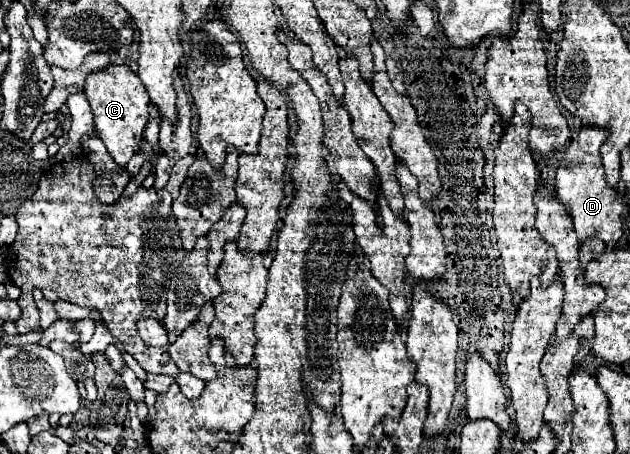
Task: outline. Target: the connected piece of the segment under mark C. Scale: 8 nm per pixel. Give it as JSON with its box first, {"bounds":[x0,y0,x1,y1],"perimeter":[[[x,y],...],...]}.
{"bounds":[83,63,149,167],"perimeter":[[[111,63],[105,69],[87,75],[83,91],[91,103],[95,129],[101,141],[105,143],[115,163],[119,163],[119,167],[125,167],[133,157],[133,153],[139,149],[145,125],[149,121],[149,111],[147,111],[149,97],[147,97],[147,91],[143,89],[141,79],[137,77],[137,73],[129,69],[127,63],[123,65]]]}

